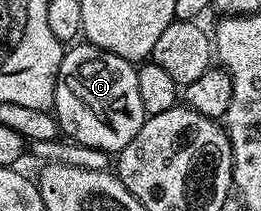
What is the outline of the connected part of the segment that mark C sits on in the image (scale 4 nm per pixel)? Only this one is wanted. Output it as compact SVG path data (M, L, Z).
M89 44L71 45L62 56L52 107L59 131L73 143L79 142L88 148L104 150L111 156L117 155L119 150L132 144L132 136L140 132L148 117L144 112L144 104L140 104L140 88L136 84L137 75L135 63L127 58L121 58Z

